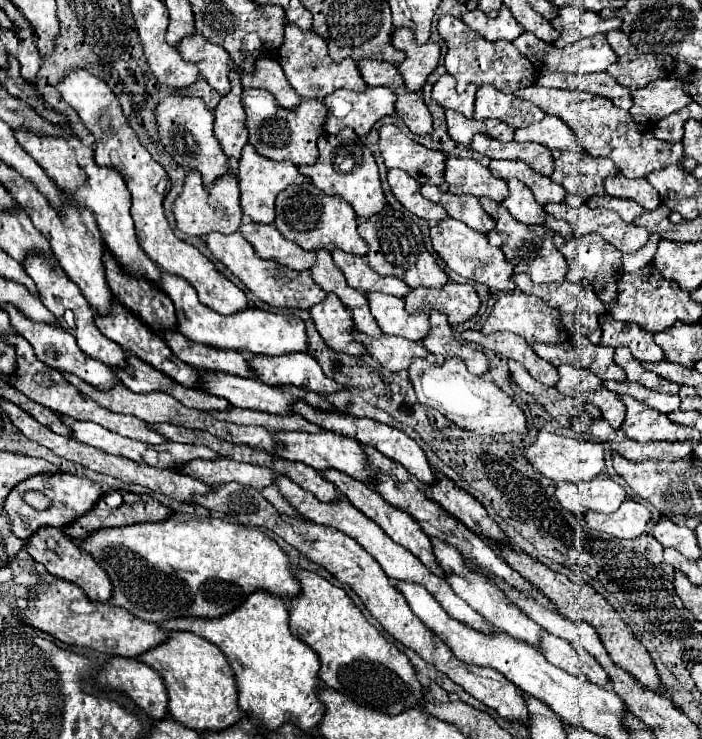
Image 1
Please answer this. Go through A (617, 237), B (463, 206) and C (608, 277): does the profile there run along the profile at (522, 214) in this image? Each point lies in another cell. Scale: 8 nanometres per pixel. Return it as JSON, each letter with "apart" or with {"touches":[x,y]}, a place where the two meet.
{"A":{"touches":[558,218]},"B":"apart","C":{"touches":[563,237]}}

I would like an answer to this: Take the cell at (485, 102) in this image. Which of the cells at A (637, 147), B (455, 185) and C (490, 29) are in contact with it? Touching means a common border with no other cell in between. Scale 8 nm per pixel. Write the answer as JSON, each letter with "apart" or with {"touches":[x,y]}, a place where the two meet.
{"A":{"touches":[531,103]},"B":"apart","C":"apart"}

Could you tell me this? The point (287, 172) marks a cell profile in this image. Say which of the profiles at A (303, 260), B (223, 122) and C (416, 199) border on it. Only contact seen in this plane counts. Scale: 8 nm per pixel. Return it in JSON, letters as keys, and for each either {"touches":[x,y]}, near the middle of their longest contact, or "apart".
{"A":{"touches":[257,222]},"B":{"touches":[241,151]},"C":"apart"}

